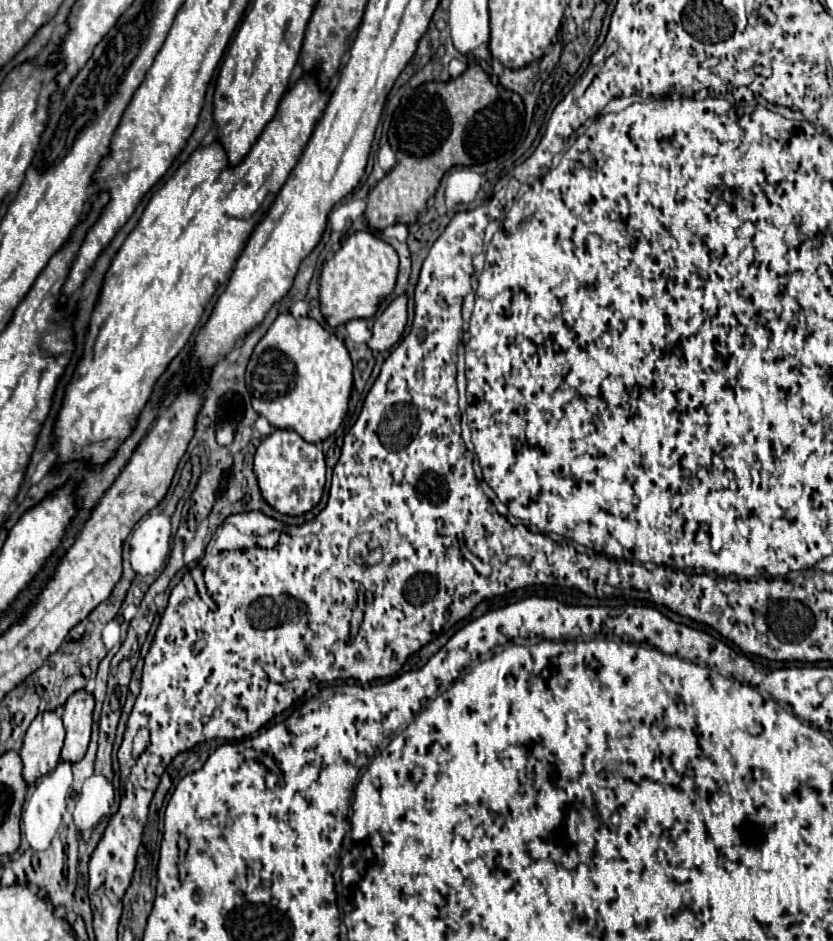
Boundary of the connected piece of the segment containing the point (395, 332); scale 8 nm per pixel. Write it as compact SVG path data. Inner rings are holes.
M397 296L385 312L373 324L373 336L367 342L371 350L385 352L401 340L401 334L407 324L407 296Z

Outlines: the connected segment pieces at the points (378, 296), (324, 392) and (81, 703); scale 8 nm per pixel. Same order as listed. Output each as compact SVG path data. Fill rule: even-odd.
M355 232L351 234L343 246L335 252L331 260L325 262L321 272L321 314L325 316L331 328L347 324L353 318L371 318L377 310L381 300L385 300L397 280L399 270L399 256L391 244L373 236L371 232Z
M289 312L279 314L267 334L255 346L245 374L247 388L251 392L253 408L269 420L273 428L295 430L307 442L319 442L329 438L345 420L349 412L349 398L353 388L353 362L345 344L317 320L293 318Z
M77 690L67 702L63 712L63 724L67 730L65 746L61 750L61 760L79 762L89 746L91 740L91 726L93 726L93 708L95 698L85 690Z

